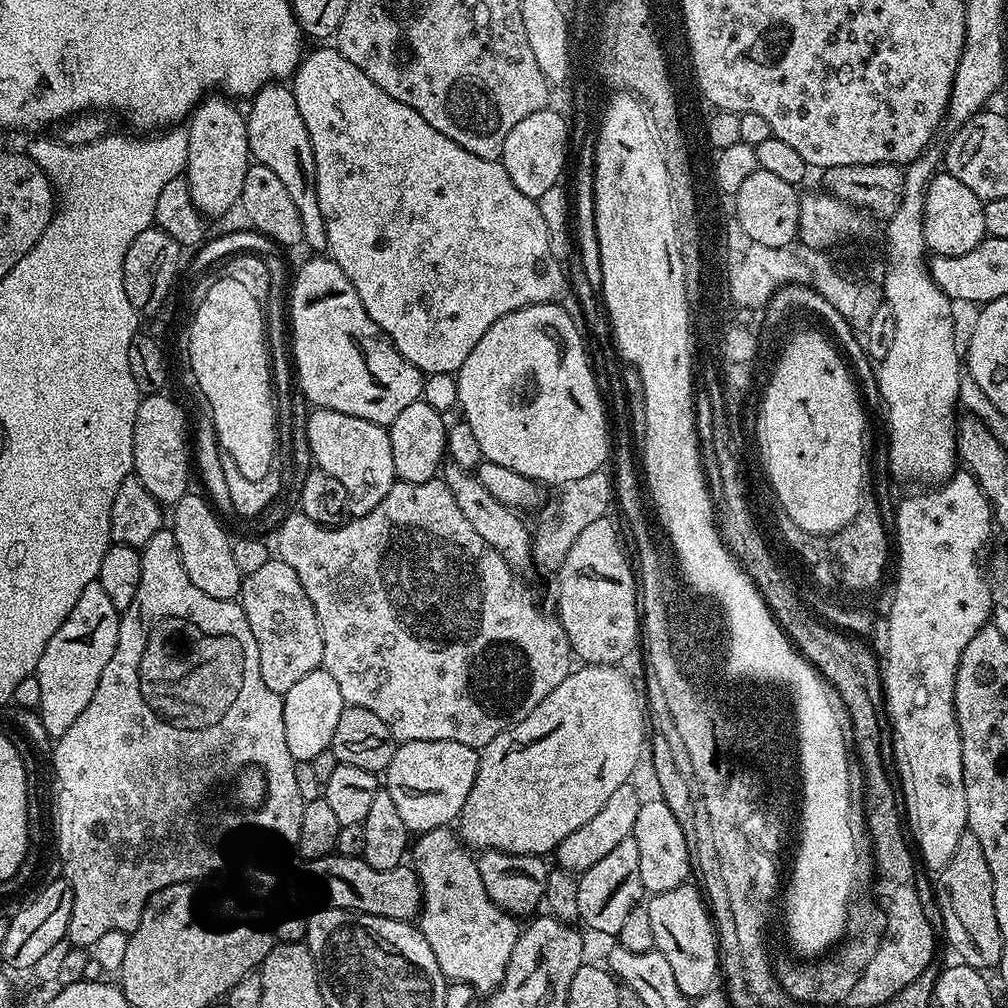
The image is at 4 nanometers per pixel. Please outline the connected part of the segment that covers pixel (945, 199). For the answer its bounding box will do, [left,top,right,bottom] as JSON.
[924,170,986,256]

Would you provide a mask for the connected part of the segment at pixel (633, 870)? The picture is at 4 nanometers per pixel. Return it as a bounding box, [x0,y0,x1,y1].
[578,838,644,937]

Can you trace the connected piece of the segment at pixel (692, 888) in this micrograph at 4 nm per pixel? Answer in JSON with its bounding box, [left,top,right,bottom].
[646,882,720,998]

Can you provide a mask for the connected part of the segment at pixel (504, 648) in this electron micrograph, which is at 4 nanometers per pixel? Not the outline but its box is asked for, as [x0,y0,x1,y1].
[276,478,574,750]

